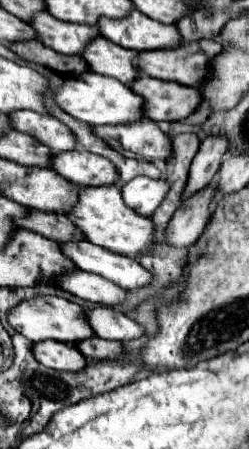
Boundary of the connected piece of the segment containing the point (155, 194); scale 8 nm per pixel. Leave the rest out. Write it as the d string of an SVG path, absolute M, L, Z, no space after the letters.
M135 177L121 187L125 205L145 217L149 217L159 207L167 191L169 191L169 185L163 179L155 181L149 177Z

